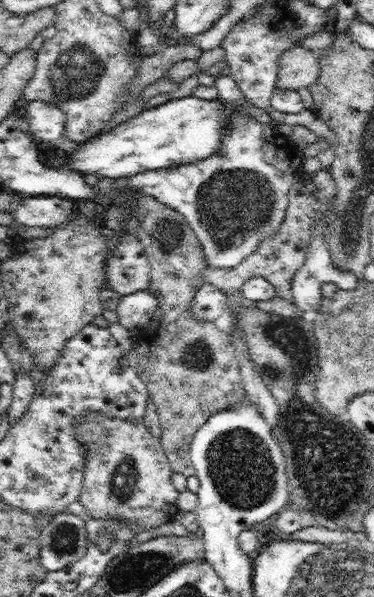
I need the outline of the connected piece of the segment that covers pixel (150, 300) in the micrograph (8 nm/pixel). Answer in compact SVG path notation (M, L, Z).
M151 290L125 295L121 297L120 301L115 310L117 321L134 333L151 321L151 317L160 305L158 297Z

